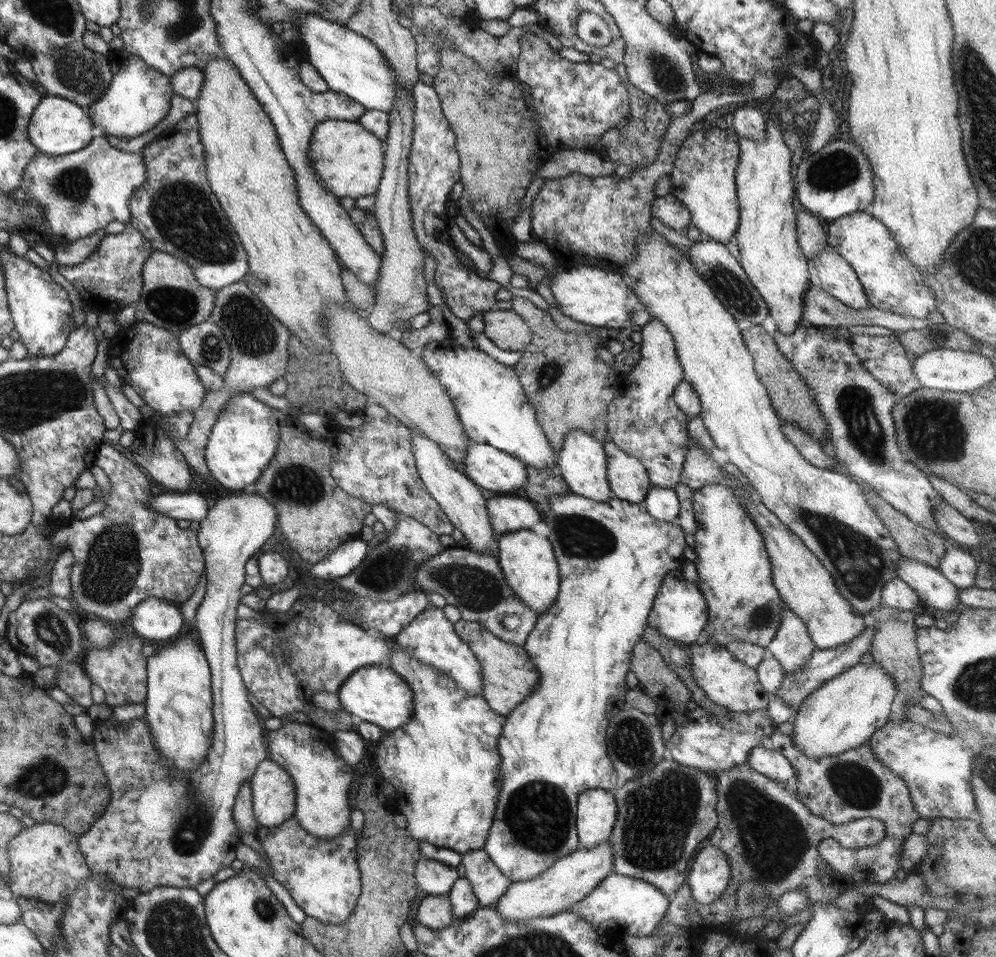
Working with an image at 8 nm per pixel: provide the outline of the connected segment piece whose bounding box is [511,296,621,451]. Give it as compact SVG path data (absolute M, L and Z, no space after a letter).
M513 296L511 310L524 317L526 324L530 325L533 338L518 364L513 367L520 379L528 401L533 404L537 414L537 421L554 450L562 450L565 436L572 430L580 430L589 434L594 440L604 442L607 434L607 408L619 394L619 381L617 375L604 360L598 357L597 349L606 347L608 342L595 334L576 332L563 332L558 328L550 313L534 305L528 298Z

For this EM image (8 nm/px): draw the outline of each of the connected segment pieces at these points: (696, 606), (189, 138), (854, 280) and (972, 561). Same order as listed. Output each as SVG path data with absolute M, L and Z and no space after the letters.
M668 573L661 582L658 595L648 615L647 626L655 628L662 636L679 644L694 643L707 624L706 599L696 583L680 580Z
M188 113L174 128L165 129L141 150L141 155L146 160L147 179L131 196L131 220L128 223L147 237L154 250L172 253L172 256L187 261L194 269L199 283L204 288L217 291L243 280L248 274L248 255L211 189L199 120L196 117L195 113Z
M825 246L812 260L818 272L820 286L846 306L854 310L866 310L870 307L855 270L846 262L835 248Z
M949 541L938 568L959 589L975 586L974 579L976 578L976 570L978 570L978 562L970 551L962 546Z

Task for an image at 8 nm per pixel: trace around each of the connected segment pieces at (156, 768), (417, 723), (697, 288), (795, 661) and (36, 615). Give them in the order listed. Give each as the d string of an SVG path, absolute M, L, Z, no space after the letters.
M240 494L240 496L226 496L226 498L220 498L214 506L209 508L208 514L204 520L199 522L200 529L197 531L197 539L200 541L200 548L204 551L204 560L206 561L206 592L205 598L198 605L196 616L193 620L192 630L196 630L200 635L199 643L202 645L203 651L206 653L208 664L211 669L211 693L213 696L213 731L211 736L211 747L208 749L205 759L187 774L175 769L172 765L169 765L162 757L159 757L159 752L155 748L155 740L149 722L142 717L141 719L131 719L128 721L117 720L114 715L110 715L102 722L96 721L96 728L91 734L90 739L93 739L93 743L96 747L97 759L102 766L103 772L106 773L107 779L110 781L111 787L111 803L107 806L107 811L103 816L92 824L91 831L88 831L83 836L79 837L79 848L83 851L83 855L86 857L88 867L91 869L91 873L94 875L108 875L112 881L126 888L137 888L140 892L150 892L156 887L176 887L176 888L193 888L195 889L198 884L204 880L208 880L214 877L217 872L222 869L227 869L231 866L231 863L236 859L236 848L242 843L239 837L238 828L234 821L234 804L236 797L240 792L240 787L243 786L249 778L254 774L256 767L264 760L268 759L268 749L264 744L264 726L262 726L262 720L260 716L256 715L254 707L248 701L247 688L241 677L240 669L237 665L237 650L235 649L235 624L237 621L236 608L240 604L240 587L245 583L245 566L246 563L254 558L262 548L262 544L272 536L274 528L277 524L276 509L272 504L268 504L264 498L260 498L258 494Z
M396 636L384 637L391 650L384 665L401 676L413 692L413 715L403 727L383 735L376 752L378 770L398 792L396 801L392 802L393 809L406 818L406 830L416 841L424 840L462 854L480 850L494 823L494 811L501 791L501 758L497 746L507 716L492 710L482 695L471 695L451 676L410 656Z
M653 229L649 234L643 234L637 242L637 252L635 257L623 268L622 278L624 282L636 293L640 302L648 309L648 312L656 317L658 322L664 324L666 330L672 334L674 338L674 348L676 356L683 369L684 379L690 382L690 386L694 388L698 399L701 403L701 411L699 417L703 420L705 427L708 429L709 435L712 437L712 442L718 450L722 450L728 455L728 463L734 465L738 470L749 480L756 492L759 501L764 504L770 512L773 512L798 538L806 545L810 552L816 555L816 558L824 565L824 568L830 572L832 578L835 580L838 592L852 605L854 611L858 615L866 616L870 611L878 609L878 606L883 604L881 592L883 586L891 578L897 577L895 568L897 562L902 558L901 551L894 542L894 539L889 536L889 530L885 528L884 523L876 516L875 510L868 504L863 490L856 484L848 475L840 472L833 472L831 470L824 470L817 468L815 465L804 460L800 451L788 440L788 437L783 433L781 418L777 415L775 408L772 406L769 395L767 394L766 386L761 382L760 377L754 369L754 360L752 354L743 342L743 337L738 328L738 321L734 319L733 314L730 314L724 305L718 300L715 292L708 286L708 283L694 270L685 254L682 254L680 248L668 242L665 237L660 236Z
M787 606L781 612L781 623L777 633L767 647L781 664L785 676L801 670L816 649L802 619Z
M36 598L36 600L24 600L16 610L10 612L4 637L14 651L36 658L40 666L58 666L55 674L57 688L64 690L74 702L87 709L94 705L90 693L90 686L92 686L93 682L91 681L91 677L88 676L88 672L85 671L84 659L82 663L75 663L79 660L79 654L86 649L83 631L79 625L72 619L70 613L62 610L56 604L52 604L52 601L46 598Z

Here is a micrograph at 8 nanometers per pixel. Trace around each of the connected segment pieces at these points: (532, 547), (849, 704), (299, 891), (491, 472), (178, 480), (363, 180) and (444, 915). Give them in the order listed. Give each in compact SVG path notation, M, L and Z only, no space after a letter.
M532 529L498 534L497 539L497 559L507 583L524 604L535 613L543 613L556 602L559 591L559 566L552 543L546 537L537 535Z
M876 662L870 666L860 663L854 668L849 668L846 672L842 672L842 674L820 685L812 694L804 697L792 719L793 731L790 735L793 746L808 758L834 756L858 748L872 738L873 734L889 721L890 705L897 691L892 678Z
M292 816L280 826L260 825L254 835L268 856L272 876L288 890L307 916L335 925L352 914L361 895L357 864L358 837L352 828L332 841L324 841L308 834Z
M467 442L464 464L460 470L476 486L498 494L524 494L526 465L514 456L489 444Z
M187 410L178 416L162 416L161 419L138 419L138 439L127 448L132 459L136 457L136 464L144 468L148 476L152 477L153 482L163 488L166 492L184 493L193 489L197 483L196 476L190 473L187 458L175 447L172 439L164 435L165 430L170 430L174 438L181 439L185 437L191 428L191 422L194 420L192 412Z
M324 120L316 124L309 144L309 159L319 180L334 196L357 199L377 191L385 159L384 142L358 122Z
M428 894L418 906L416 916L416 920L418 920L420 924L432 930L446 928L455 918L453 906L447 894Z

